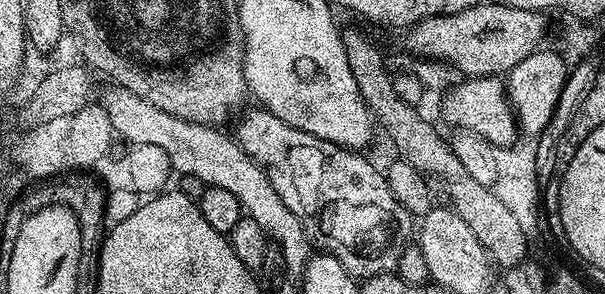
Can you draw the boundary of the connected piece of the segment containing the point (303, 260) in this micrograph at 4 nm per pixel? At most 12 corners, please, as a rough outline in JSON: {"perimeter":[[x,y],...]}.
{"perimeter":[[125,88],[102,105],[117,137],[166,150],[180,176],[230,190],[303,273],[304,225],[219,127]]}

